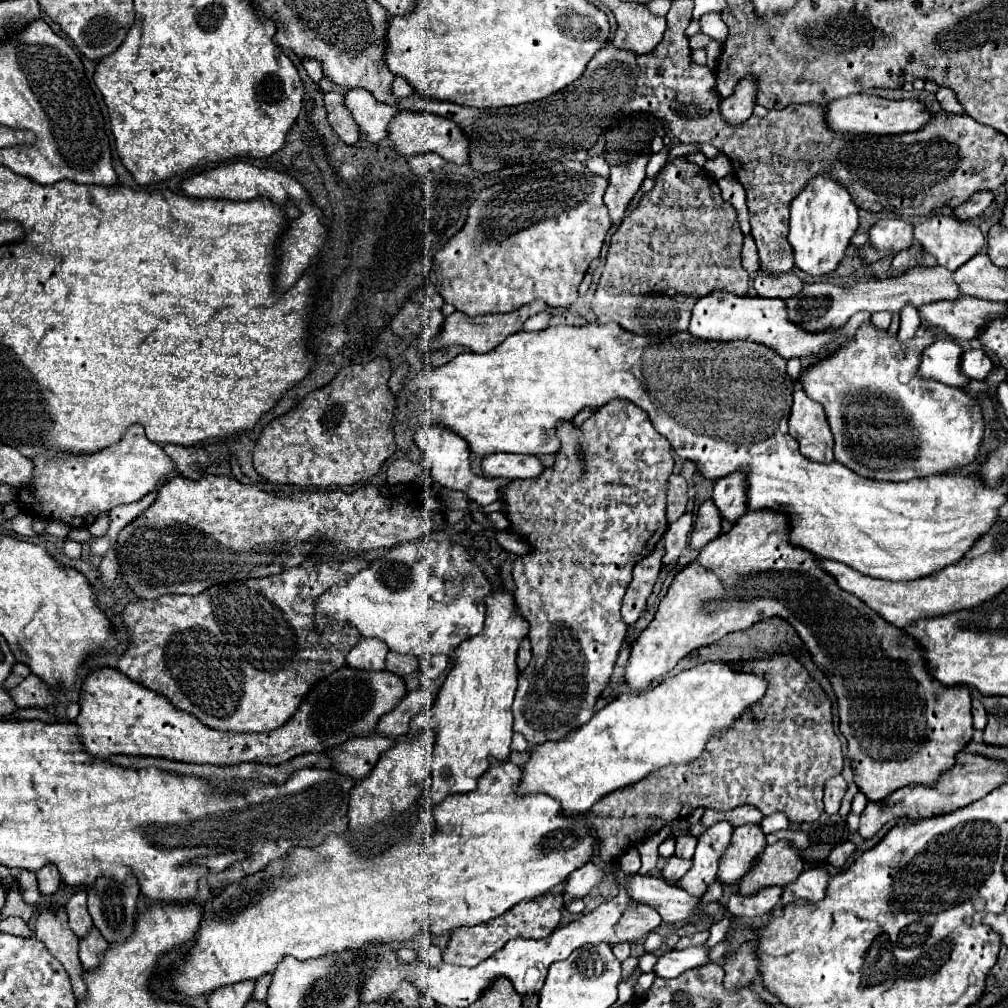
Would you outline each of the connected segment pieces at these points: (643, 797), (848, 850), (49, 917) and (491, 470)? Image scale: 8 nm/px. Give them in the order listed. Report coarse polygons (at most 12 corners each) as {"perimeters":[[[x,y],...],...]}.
{"perimeters":[[[790,654],[696,762],[600,798],[602,860],[700,806],[820,818],[832,702]],[[852,842],[836,846],[826,862],[844,868],[856,852]],[[42,910],[34,938],[70,976],[76,1000],[86,996],[80,938],[66,910]],[[500,452],[482,460],[492,478],[538,478],[536,456]]]}

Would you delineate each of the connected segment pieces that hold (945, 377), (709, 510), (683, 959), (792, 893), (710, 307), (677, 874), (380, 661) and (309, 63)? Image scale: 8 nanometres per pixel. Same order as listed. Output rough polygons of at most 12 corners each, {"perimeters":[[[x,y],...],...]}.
{"perimeters":[[[954,340],[924,350],[920,376],[948,386],[966,386],[960,374],[964,350]],[[706,500],[690,532],[690,550],[700,550],[720,534],[714,502]],[[708,948],[664,952],[654,972],[676,978],[708,962]],[[806,868],[784,888],[782,904],[820,902],[828,872]],[[722,290],[700,298],[688,332],[754,340],[804,358],[834,336],[850,338],[870,312],[820,334],[788,322],[780,298]],[[672,856],[662,868],[664,880],[676,884],[690,866],[690,860]],[[360,638],[346,656],[358,670],[384,670],[388,646]],[[304,58],[302,66],[316,82],[324,76],[320,60]]]}

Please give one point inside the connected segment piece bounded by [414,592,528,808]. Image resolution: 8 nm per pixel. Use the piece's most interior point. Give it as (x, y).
(472, 723)

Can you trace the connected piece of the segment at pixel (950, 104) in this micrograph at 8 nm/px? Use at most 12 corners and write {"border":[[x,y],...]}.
{"border":[[938,90],[936,100],[948,114],[964,114],[950,92]]}

